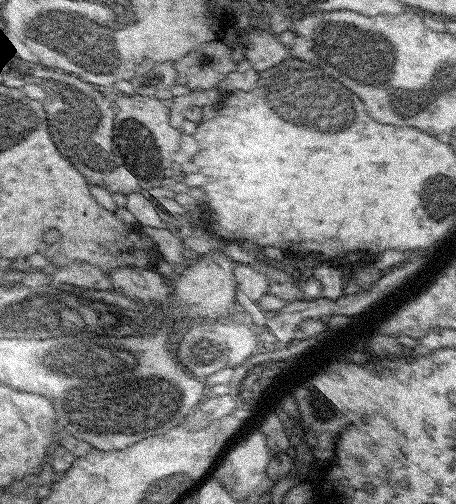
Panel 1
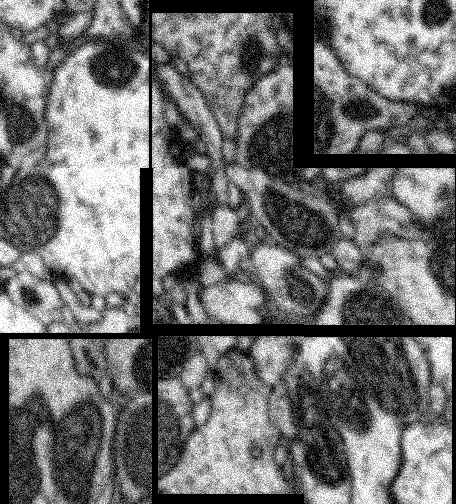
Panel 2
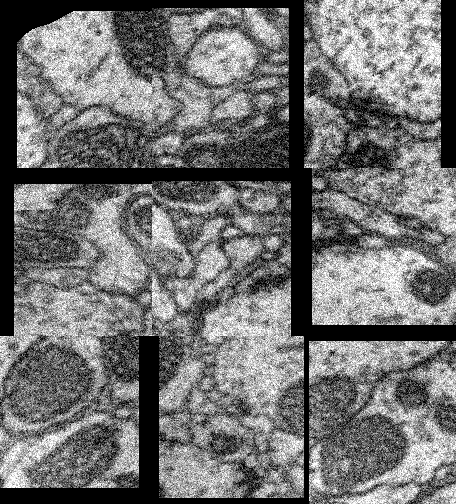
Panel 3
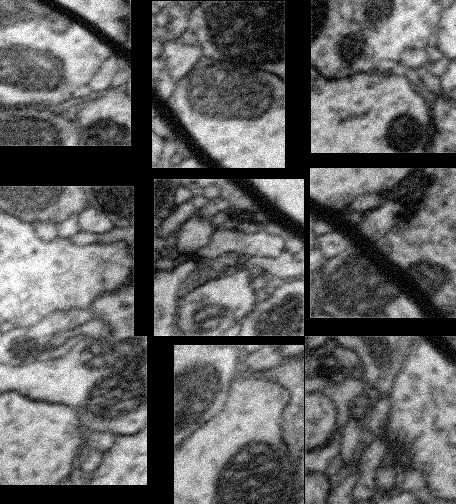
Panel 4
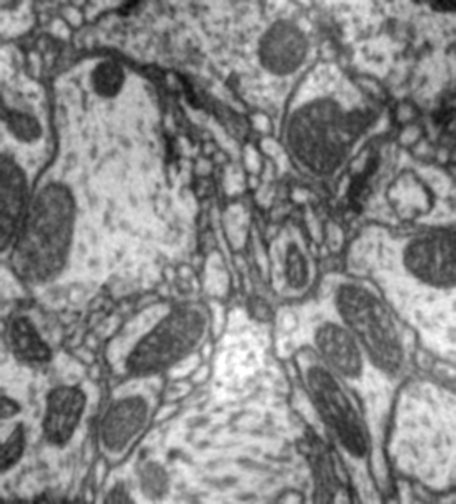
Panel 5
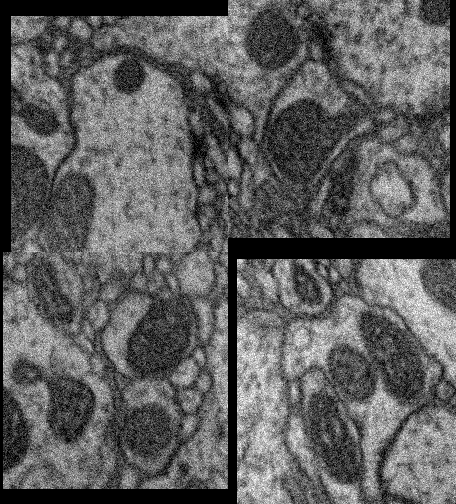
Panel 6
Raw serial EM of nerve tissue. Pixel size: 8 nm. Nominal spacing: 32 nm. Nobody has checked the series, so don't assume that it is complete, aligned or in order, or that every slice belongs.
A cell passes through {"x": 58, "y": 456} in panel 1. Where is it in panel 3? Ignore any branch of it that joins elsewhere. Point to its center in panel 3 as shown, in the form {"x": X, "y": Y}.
{"x": 49, "y": 103}

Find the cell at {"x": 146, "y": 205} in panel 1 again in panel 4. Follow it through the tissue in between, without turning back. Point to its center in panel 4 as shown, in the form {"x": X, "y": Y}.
{"x": 90, "y": 220}

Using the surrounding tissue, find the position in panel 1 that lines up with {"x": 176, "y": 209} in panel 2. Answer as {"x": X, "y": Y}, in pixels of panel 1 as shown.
{"x": 274, "y": 228}

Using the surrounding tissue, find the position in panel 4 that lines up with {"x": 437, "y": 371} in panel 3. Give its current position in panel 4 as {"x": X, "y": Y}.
{"x": 384, "y": 58}

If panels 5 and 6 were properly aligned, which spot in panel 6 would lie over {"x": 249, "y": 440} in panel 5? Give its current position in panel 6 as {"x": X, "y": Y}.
{"x": 253, "y": 476}

